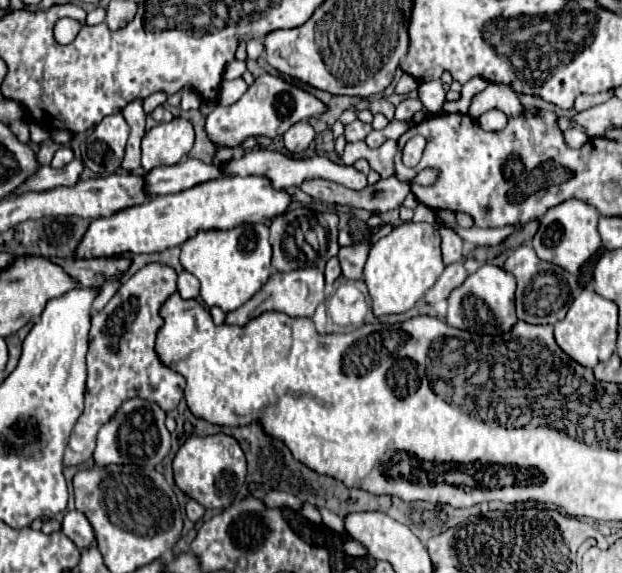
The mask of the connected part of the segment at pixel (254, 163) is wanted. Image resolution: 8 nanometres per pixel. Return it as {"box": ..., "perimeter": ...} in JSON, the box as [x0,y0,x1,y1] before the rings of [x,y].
{"box":[229,148,367,190],"perimeter":[[[255,148],[245,152],[243,158],[239,160],[229,160],[231,162],[231,174],[237,176],[247,176],[247,174],[259,174],[259,176],[267,176],[271,178],[271,184],[275,188],[289,188],[289,186],[301,186],[305,180],[331,180],[337,184],[343,184],[351,190],[361,190],[363,186],[367,186],[367,176],[361,174],[359,170],[355,170],[353,166],[347,164],[339,164],[329,160],[327,156],[313,156],[313,158],[295,158],[295,156],[287,156],[281,152],[273,152],[267,148]]]}

